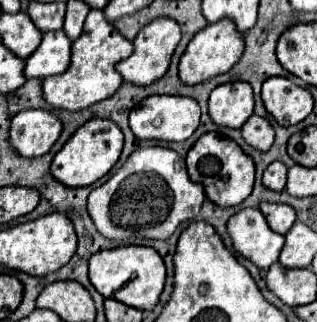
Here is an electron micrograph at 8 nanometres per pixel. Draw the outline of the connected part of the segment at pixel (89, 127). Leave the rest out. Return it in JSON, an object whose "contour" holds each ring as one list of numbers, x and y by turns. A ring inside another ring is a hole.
{"contour":[[89,119,81,129,73,133,73,137,63,145,63,149,55,155,51,163,51,173,57,181,67,187,85,187,101,179,111,171,117,163,123,149,123,133,113,121,105,119]]}

